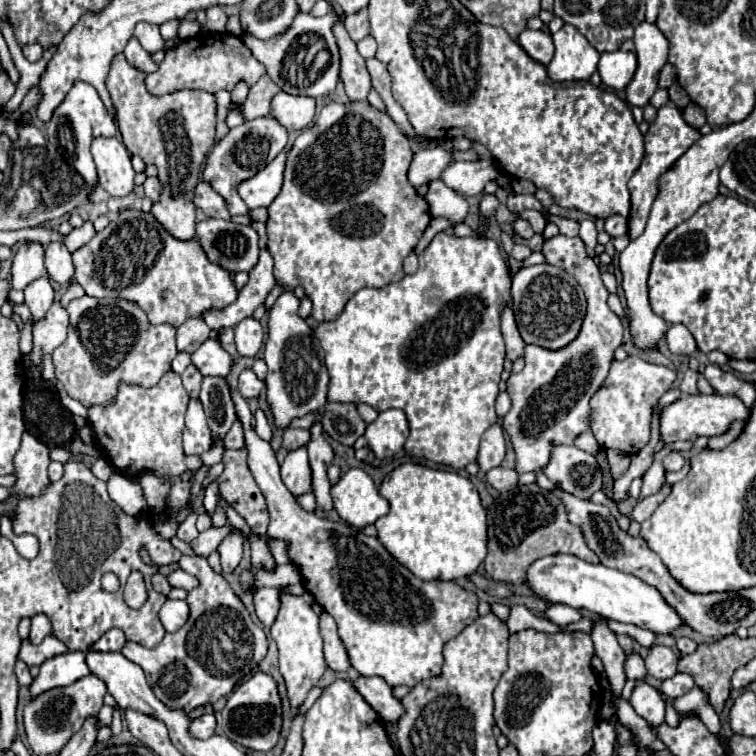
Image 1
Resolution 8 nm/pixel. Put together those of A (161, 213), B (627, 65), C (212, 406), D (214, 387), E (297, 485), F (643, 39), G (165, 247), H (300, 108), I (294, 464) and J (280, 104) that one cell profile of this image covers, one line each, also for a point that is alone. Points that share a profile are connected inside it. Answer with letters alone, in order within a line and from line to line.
A
B
C D
E I
F
G
H J

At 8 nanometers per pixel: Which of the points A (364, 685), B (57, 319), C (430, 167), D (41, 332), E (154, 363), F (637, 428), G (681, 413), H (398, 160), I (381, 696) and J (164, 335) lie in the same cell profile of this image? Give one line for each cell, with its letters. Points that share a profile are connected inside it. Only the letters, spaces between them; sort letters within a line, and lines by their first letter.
A I
B D
C
E J
F
G
H

